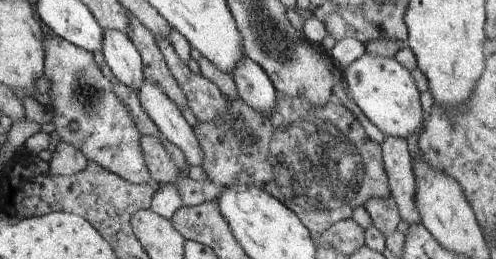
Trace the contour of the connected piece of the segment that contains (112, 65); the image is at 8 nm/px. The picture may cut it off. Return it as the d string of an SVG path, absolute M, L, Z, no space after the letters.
M104 30L101 51L105 57L105 71L138 92L144 82L144 69L141 56L128 36L123 32Z

